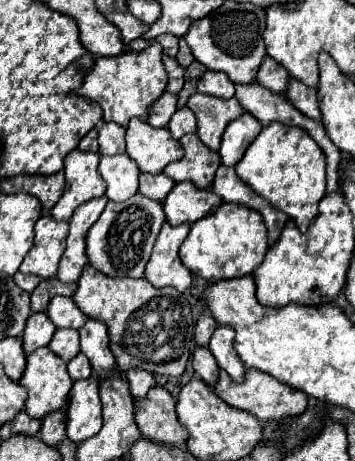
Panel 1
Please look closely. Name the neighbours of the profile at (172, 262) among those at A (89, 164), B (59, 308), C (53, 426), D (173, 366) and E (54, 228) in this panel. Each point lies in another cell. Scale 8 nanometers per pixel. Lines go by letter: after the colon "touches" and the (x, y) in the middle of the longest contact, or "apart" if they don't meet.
A: apart
B: apart
C: apart
D: touches (162, 286)
E: apart

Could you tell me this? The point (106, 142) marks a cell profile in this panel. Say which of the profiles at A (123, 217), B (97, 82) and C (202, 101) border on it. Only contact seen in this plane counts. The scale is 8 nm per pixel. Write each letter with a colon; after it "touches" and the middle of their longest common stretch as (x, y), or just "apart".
A: apart
B: touches (114, 123)
C: apart

